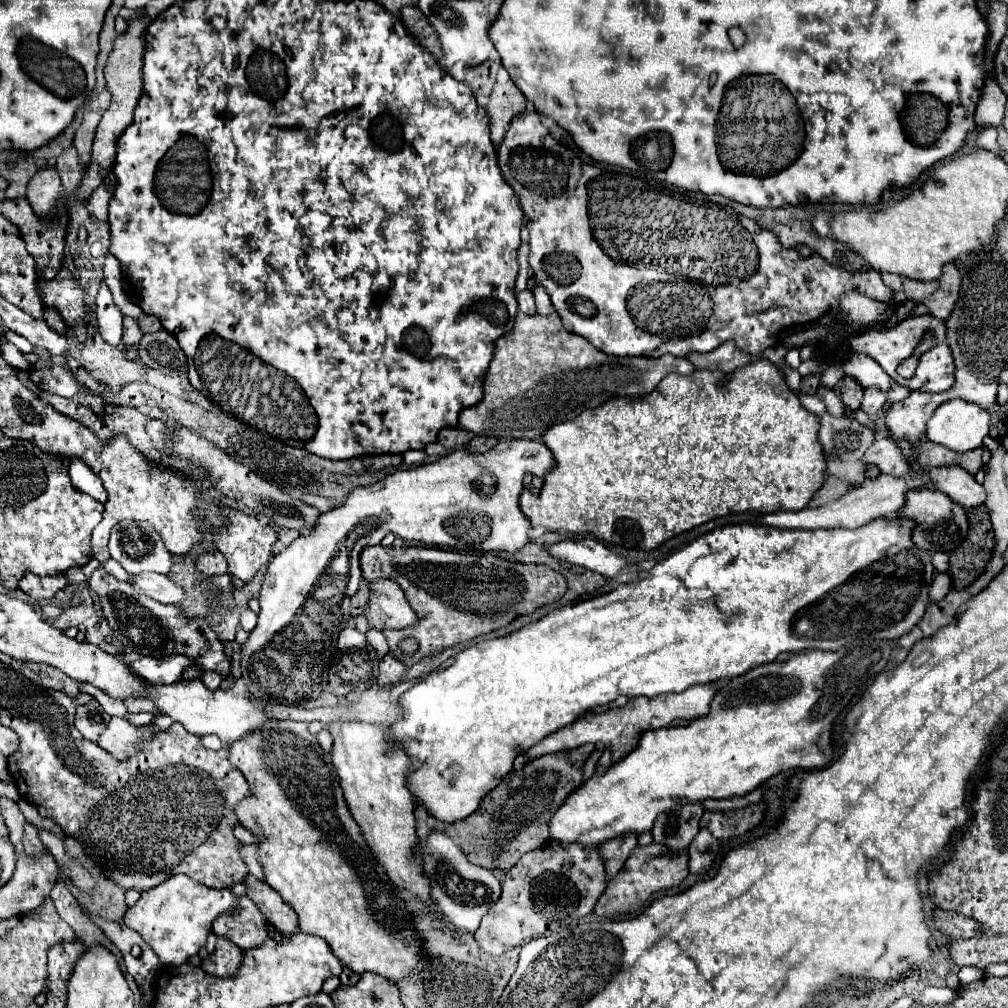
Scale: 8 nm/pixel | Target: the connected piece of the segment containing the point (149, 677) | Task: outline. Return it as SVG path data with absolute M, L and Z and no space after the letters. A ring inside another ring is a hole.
M170 655L170 657L140 657L132 663L128 663L128 669L134 671L146 685L170 685L176 683L182 675L182 671L194 665L192 661L186 661L182 655Z

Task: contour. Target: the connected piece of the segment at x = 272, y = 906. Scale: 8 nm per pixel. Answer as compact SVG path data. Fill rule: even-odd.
M248 875L244 883L248 885L246 895L258 905L262 915L280 931L282 937L292 937L294 933L300 933L296 911L288 903L284 903L282 897L268 883L258 881L252 875Z

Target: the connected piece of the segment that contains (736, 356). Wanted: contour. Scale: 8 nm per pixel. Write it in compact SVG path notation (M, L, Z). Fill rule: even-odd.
M732 341L722 343L720 347L716 347L710 353L688 353L686 359L696 367L696 369L708 369L708 371L722 371L722 373L730 373L732 369L746 365L752 361L752 357L748 353L742 353L740 349L736 349L736 345Z

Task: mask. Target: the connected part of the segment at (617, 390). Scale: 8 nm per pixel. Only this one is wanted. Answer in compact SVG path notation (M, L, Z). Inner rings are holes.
M556 311L550 313L550 315L546 315L546 317L542 317L542 315L532 315L532 317L528 317L528 315L524 315L524 313L518 313L518 315L516 315L516 321L514 321L514 329L512 329L508 335L502 335L502 337L496 341L494 359L490 361L490 373L486 373L486 377L484 377L484 399L482 399L480 403L476 403L476 405L464 409L464 411L460 413L458 425L460 425L462 429L474 433L474 435L492 435L492 437L498 437L498 439L538 439L540 433L544 433L544 431L548 429L548 425L568 421L568 419L572 419L574 415L578 415L582 409L598 407L600 403L604 403L604 401L608 401L608 399L612 399L612 397L616 397L616 395L620 395L620 397L622 397L622 395L636 395L636 397L638 397L638 395L644 395L644 393L648 393L648 391L654 391L656 385L662 381L662 377L668 375L668 373L672 373L672 371L682 373L682 375L690 375L690 373L692 373L692 365L690 365L684 357L674 357L674 355L662 355L662 357L658 357L658 359L652 359L652 357L610 357L610 355L598 351L594 345L590 345L584 337L566 331Z

